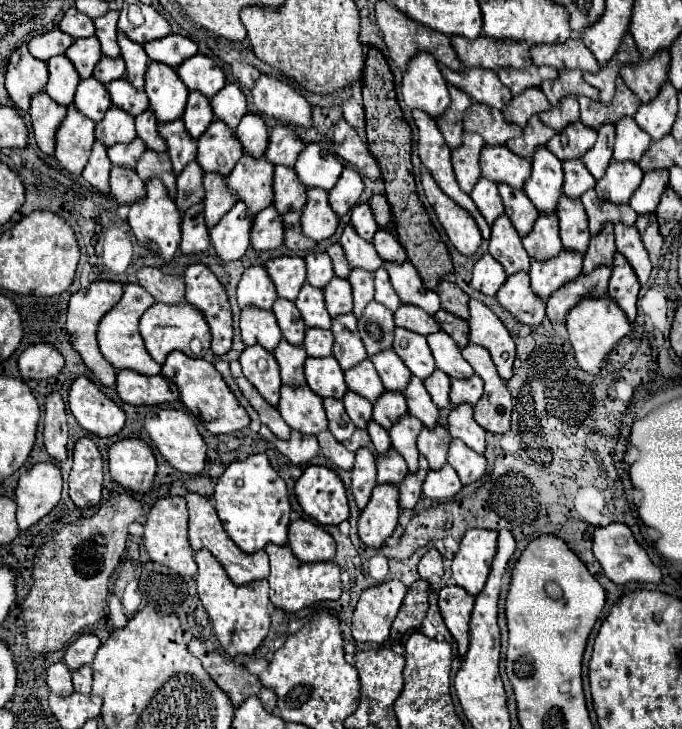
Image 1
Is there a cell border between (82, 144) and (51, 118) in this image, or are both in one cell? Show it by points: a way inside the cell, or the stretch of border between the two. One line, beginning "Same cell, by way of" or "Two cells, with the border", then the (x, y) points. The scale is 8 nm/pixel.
Two cells, with the border (55, 157), (56, 136), (58, 130), (61, 128), (62, 122), (66, 119), (67, 107)

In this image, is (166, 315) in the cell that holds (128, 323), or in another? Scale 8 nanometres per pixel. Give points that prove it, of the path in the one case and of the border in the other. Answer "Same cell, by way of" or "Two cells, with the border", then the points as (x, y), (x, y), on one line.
Two cells, with the border (155, 303), (140, 318), (139, 331), (144, 339), (148, 354), (161, 365)

